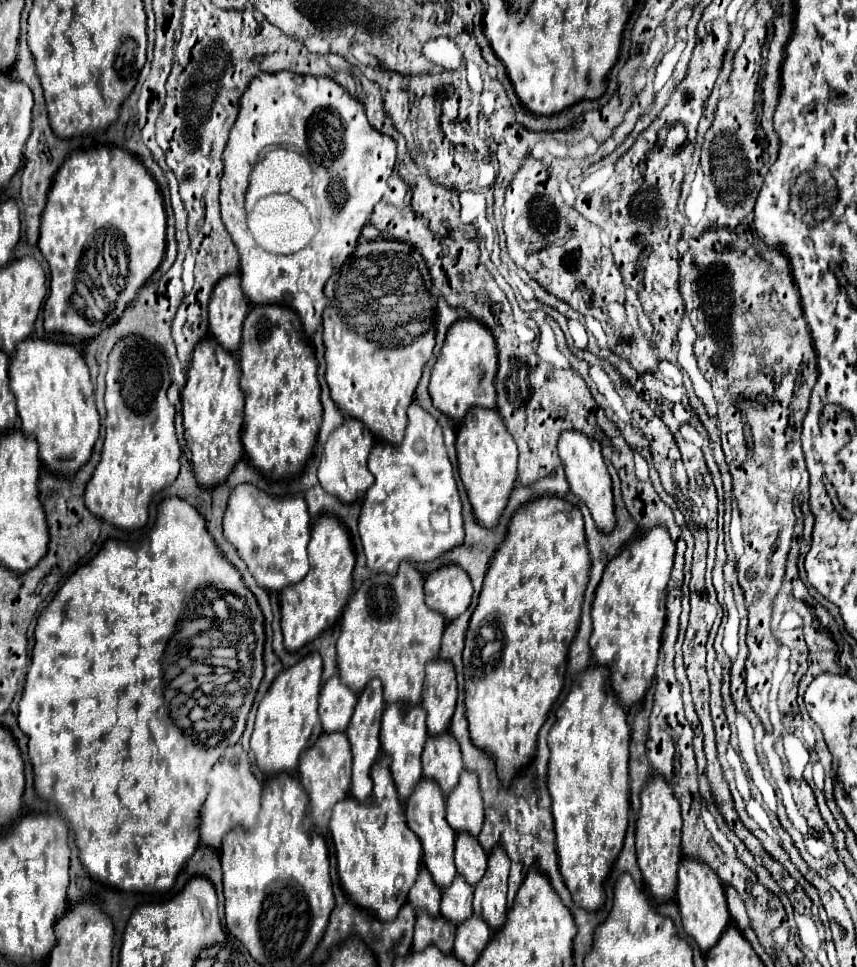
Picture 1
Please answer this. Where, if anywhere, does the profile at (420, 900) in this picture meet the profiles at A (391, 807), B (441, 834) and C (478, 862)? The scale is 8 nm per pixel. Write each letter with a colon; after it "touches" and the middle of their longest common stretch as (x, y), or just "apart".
A: touches (414, 883)
B: touches (431, 875)
C: apart

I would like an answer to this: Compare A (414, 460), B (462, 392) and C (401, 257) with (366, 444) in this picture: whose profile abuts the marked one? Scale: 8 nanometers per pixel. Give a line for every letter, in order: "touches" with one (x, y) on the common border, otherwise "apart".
A: touches (369, 470)
B: apart
C: touches (363, 423)

